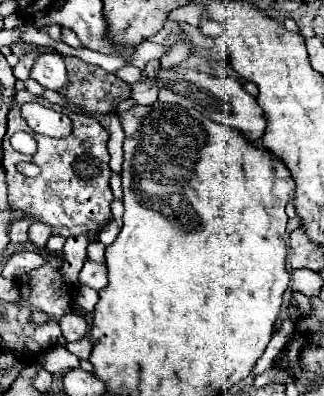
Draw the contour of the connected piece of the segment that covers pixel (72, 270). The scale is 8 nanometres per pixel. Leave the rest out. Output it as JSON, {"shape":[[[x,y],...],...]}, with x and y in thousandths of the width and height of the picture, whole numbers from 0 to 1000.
{"shape":[[[235,596],[235,601],[210,601],[191,636],[198,646],[198,667],[191,667],[191,702],[204,707],[204,717],[235,722],[241,717],[241,692],[253,682],[253,667],[265,662],[265,621],[272,606],[265,596]]]}

